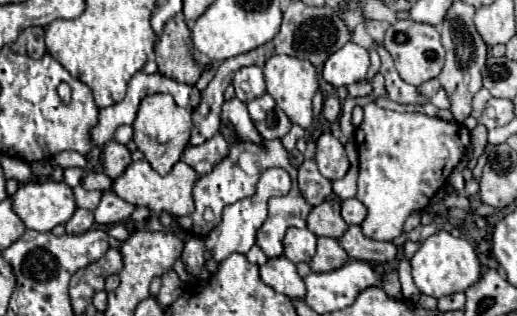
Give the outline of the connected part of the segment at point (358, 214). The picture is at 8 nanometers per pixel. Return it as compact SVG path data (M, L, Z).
M346 199L346 201L342 201L342 219L348 225L362 223L364 217L366 217L366 213L368 213L366 207L358 199Z

